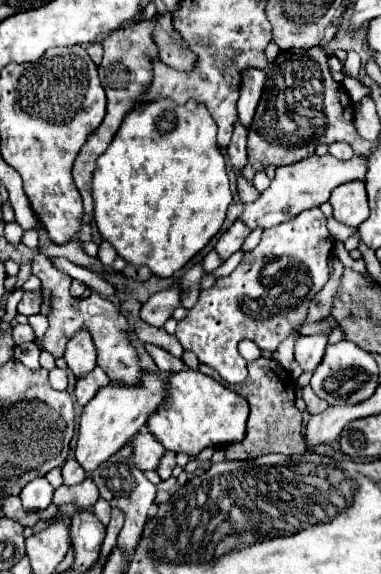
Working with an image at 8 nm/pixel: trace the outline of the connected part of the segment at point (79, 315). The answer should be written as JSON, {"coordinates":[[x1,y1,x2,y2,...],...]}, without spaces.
{"coordinates":[[36,255,32,261,32,273,42,281,42,287,52,289,52,313,48,315,50,327,46,331,46,335,36,341,38,347,42,351,48,351,50,355,54,355,56,359,64,355,64,347,68,343,68,339,82,327,86,327,92,333,96,351,98,351,98,367,102,367,106,371,106,375,110,377,110,381,118,381,118,383,128,383,128,385,136,385,140,381,140,373,142,367,138,365,138,357,134,347,128,341,128,323,124,319,124,315,116,309,116,305,102,297,100,293,92,293,88,299,74,299,70,297,68,289,72,279,64,273,60,273,58,269,54,269,54,265,50,263,50,259,46,255]]}

